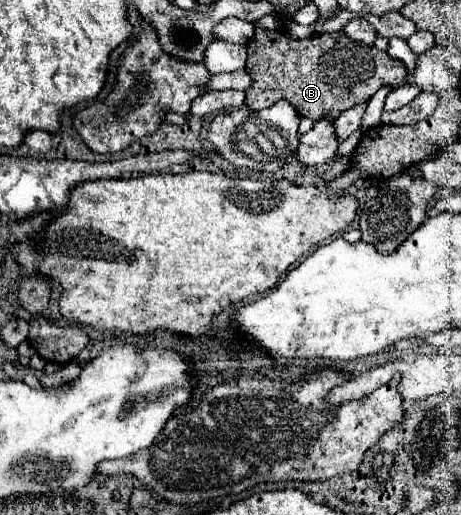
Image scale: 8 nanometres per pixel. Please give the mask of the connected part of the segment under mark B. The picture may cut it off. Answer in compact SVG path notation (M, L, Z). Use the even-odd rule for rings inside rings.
M257 26L255 38L247 44L245 70L255 80L255 84L246 90L246 104L251 110L269 108L271 104L275 104L279 100L287 100L301 116L311 118L311 120L321 120L321 116L325 116L325 114L329 114L331 118L337 118L347 108L369 100L385 84L391 84L393 88L397 88L407 82L407 72L405 72L405 66L401 64L401 60L395 60L377 48L369 48L367 44L351 40L343 30L339 30L335 34L313 34L309 38L295 40L285 30L265 30L265 28Z

